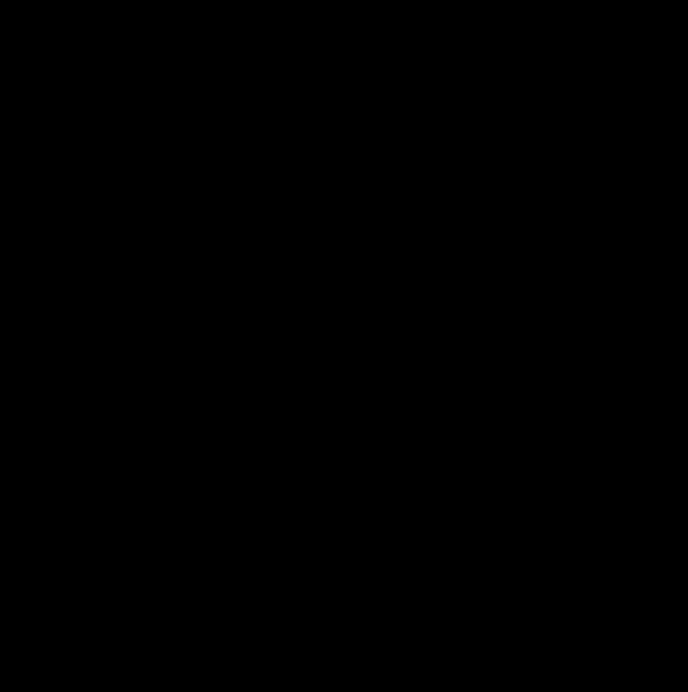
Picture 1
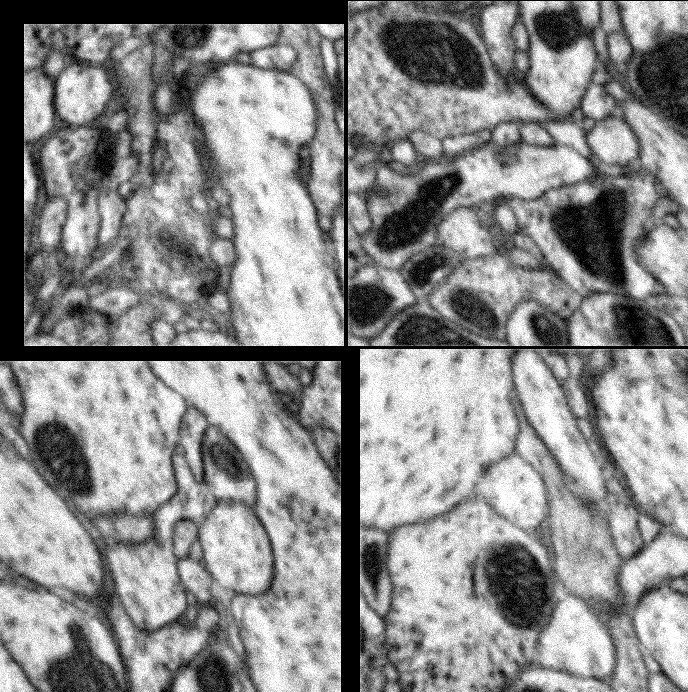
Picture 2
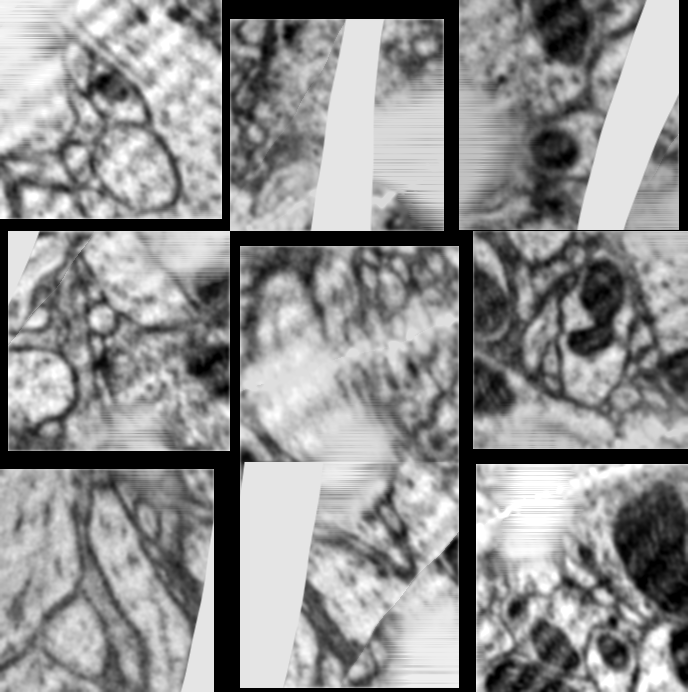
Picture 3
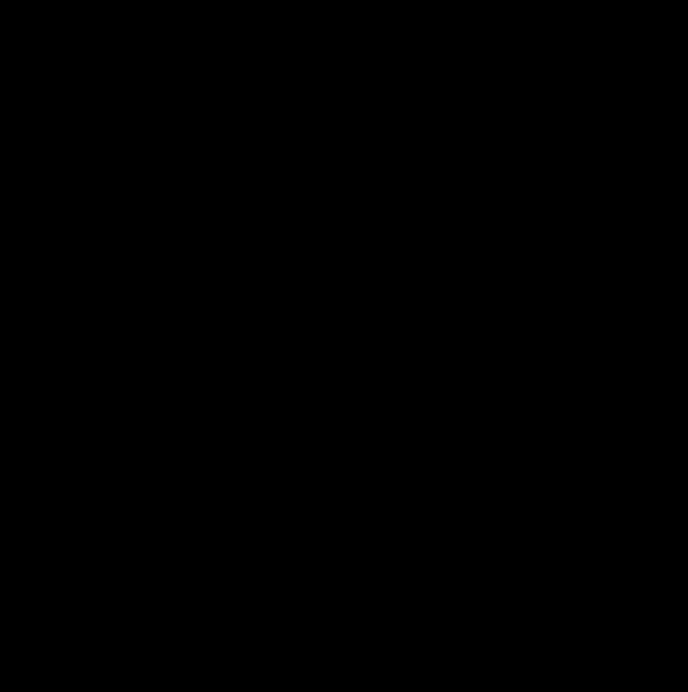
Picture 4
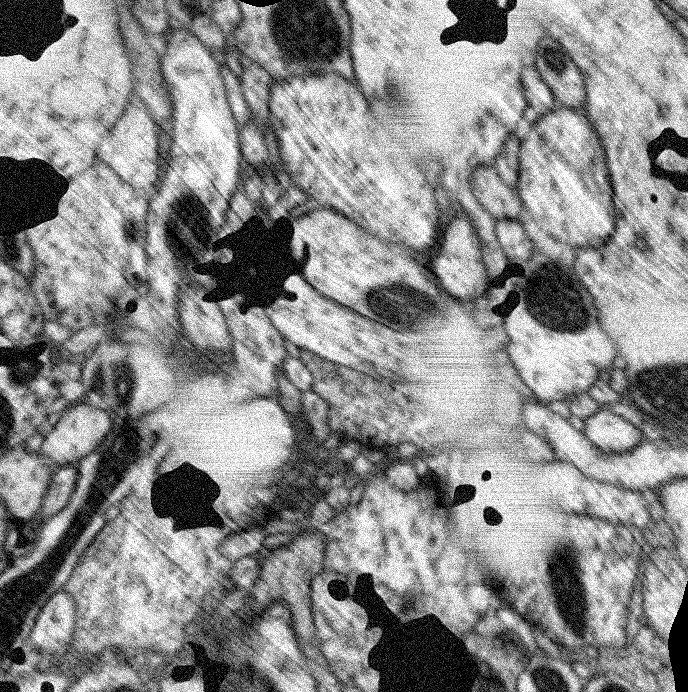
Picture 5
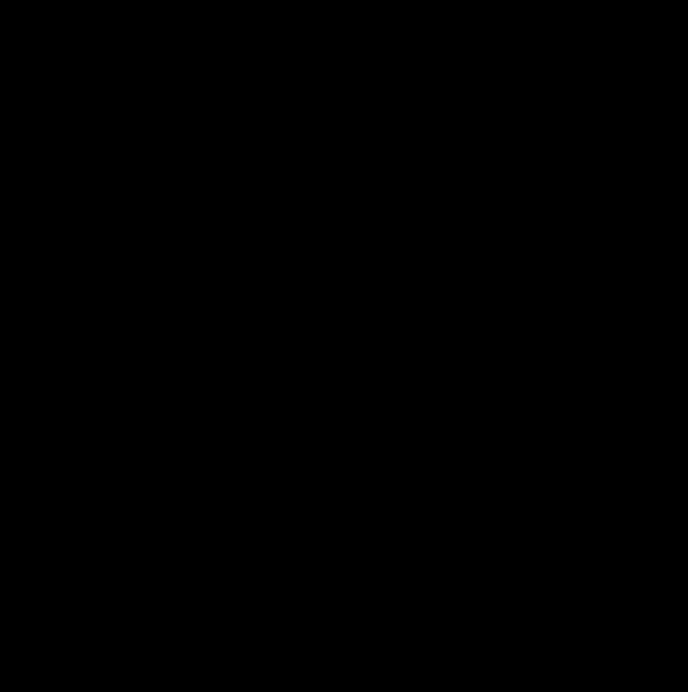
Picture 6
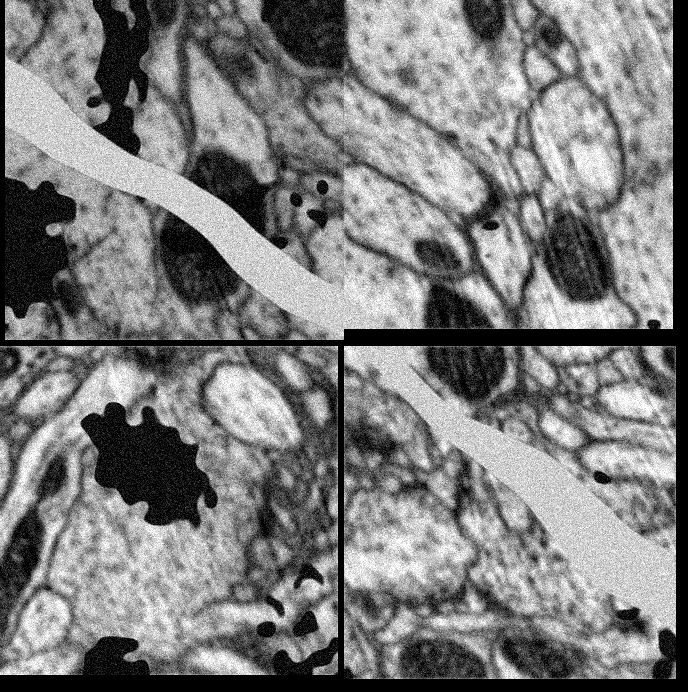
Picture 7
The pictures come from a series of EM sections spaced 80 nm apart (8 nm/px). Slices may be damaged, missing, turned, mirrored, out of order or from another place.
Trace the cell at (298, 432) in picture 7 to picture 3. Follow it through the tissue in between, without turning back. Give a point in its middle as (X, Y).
(23, 388)

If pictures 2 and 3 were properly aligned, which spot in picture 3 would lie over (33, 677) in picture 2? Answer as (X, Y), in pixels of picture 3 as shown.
(181, 285)

